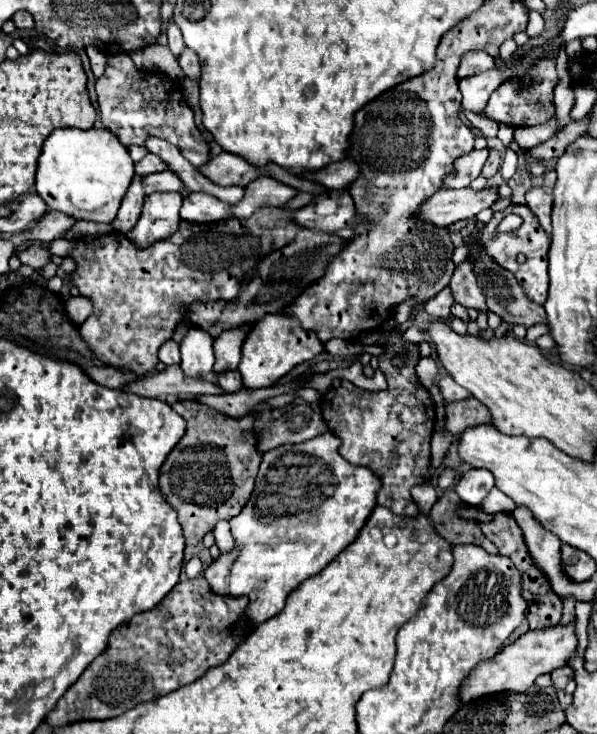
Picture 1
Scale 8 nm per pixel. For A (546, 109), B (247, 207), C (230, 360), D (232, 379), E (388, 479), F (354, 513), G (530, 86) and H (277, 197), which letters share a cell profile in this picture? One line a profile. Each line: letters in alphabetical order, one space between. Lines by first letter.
A G
B H
C
D
E
F

